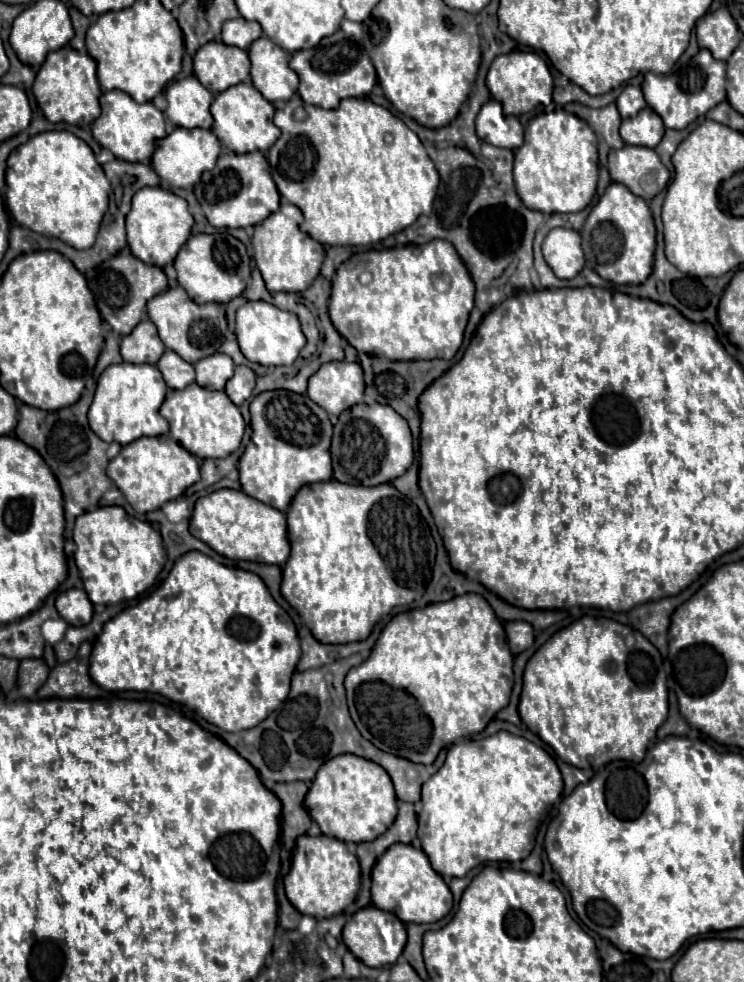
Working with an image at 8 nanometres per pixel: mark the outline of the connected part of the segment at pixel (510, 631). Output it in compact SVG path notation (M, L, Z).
M522 620L506 622L504 628L506 628L506 636L508 636L508 644L510 644L512 654L520 654L532 646L534 630L528 622L522 622Z

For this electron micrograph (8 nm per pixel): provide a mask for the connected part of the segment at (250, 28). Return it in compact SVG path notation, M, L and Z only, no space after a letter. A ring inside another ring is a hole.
M242 16L226 20L222 26L222 42L230 46L238 46L242 50L246 50L260 36L262 36L260 24L244 20Z

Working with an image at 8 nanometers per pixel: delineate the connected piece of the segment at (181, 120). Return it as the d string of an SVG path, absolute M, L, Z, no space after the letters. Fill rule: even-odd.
M196 76L176 80L166 88L166 114L176 126L210 128L214 122L210 114L212 98L212 92Z

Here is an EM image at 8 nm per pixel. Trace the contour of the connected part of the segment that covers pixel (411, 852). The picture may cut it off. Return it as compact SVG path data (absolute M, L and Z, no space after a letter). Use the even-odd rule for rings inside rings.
M392 844L372 870L372 902L380 910L396 912L406 924L430 924L452 910L452 892L442 876L432 870L420 848L414 848L412 844Z

